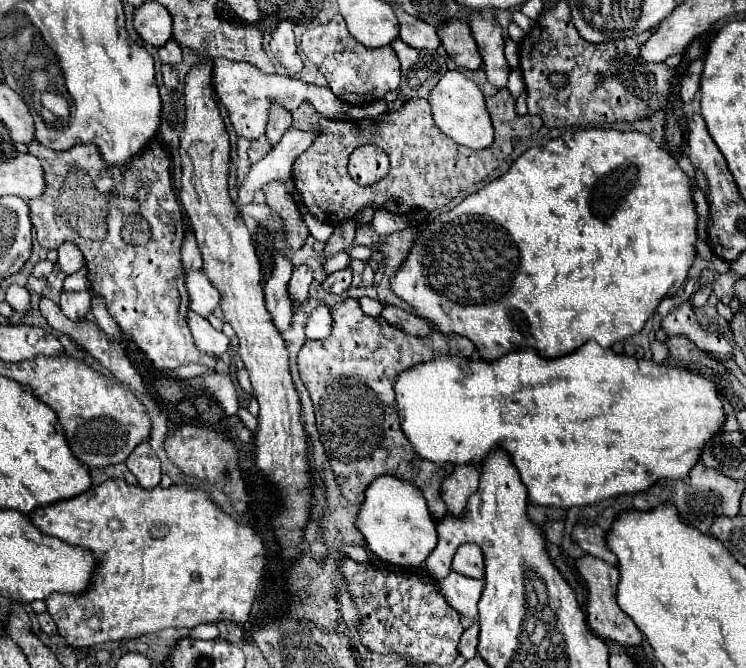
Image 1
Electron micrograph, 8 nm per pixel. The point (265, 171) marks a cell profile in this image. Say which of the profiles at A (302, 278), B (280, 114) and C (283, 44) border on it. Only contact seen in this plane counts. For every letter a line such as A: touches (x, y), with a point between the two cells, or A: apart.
A: apart
B: touches (281, 136)
C: apart

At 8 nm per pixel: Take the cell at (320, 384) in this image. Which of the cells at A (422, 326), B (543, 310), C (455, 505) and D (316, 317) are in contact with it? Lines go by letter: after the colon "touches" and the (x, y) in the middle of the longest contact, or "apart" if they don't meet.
A: touches (404, 331)
B: touches (456, 333)
C: touches (440, 489)
D: touches (330, 329)

